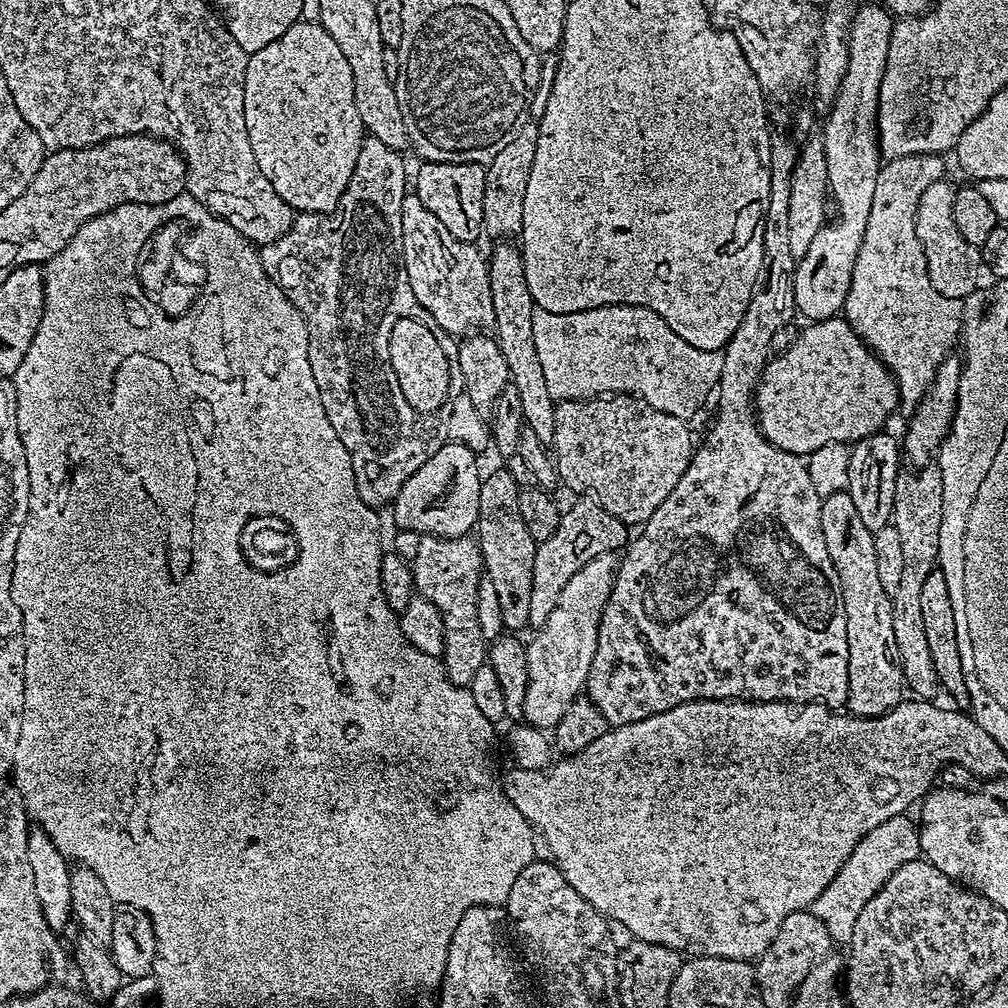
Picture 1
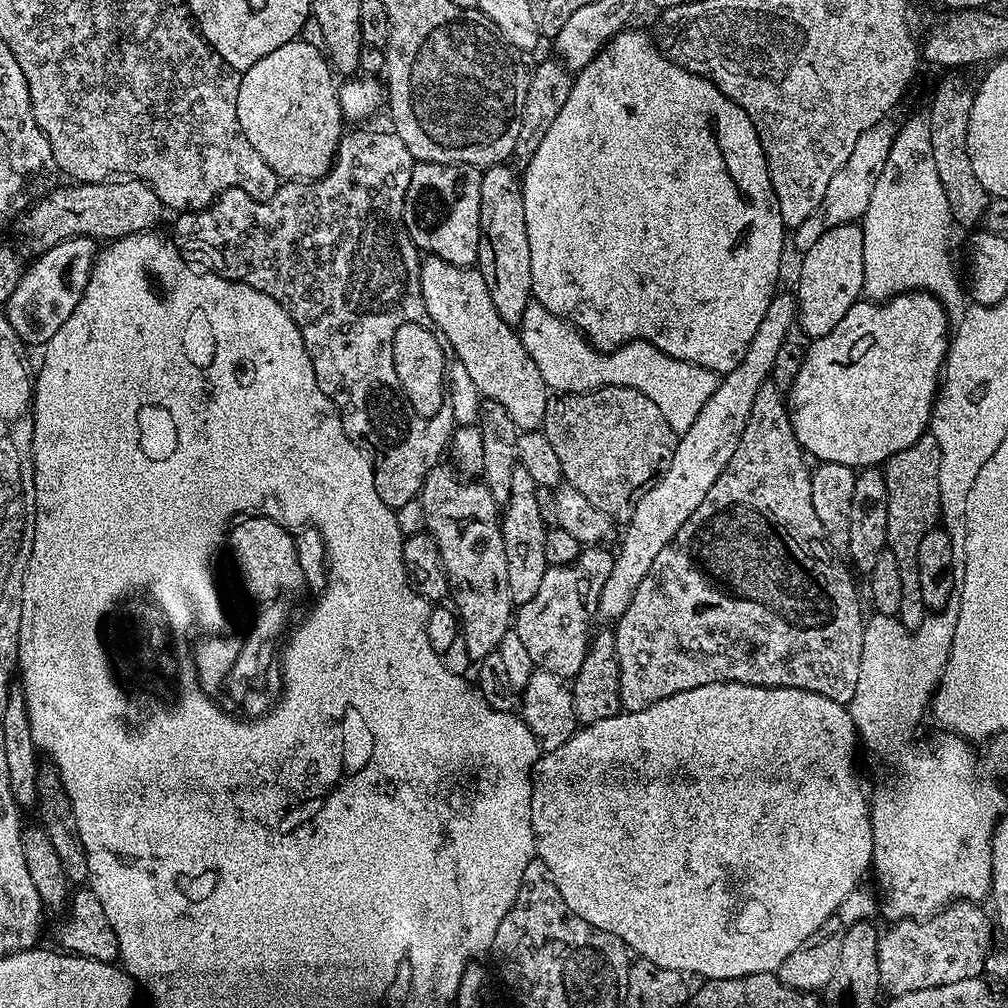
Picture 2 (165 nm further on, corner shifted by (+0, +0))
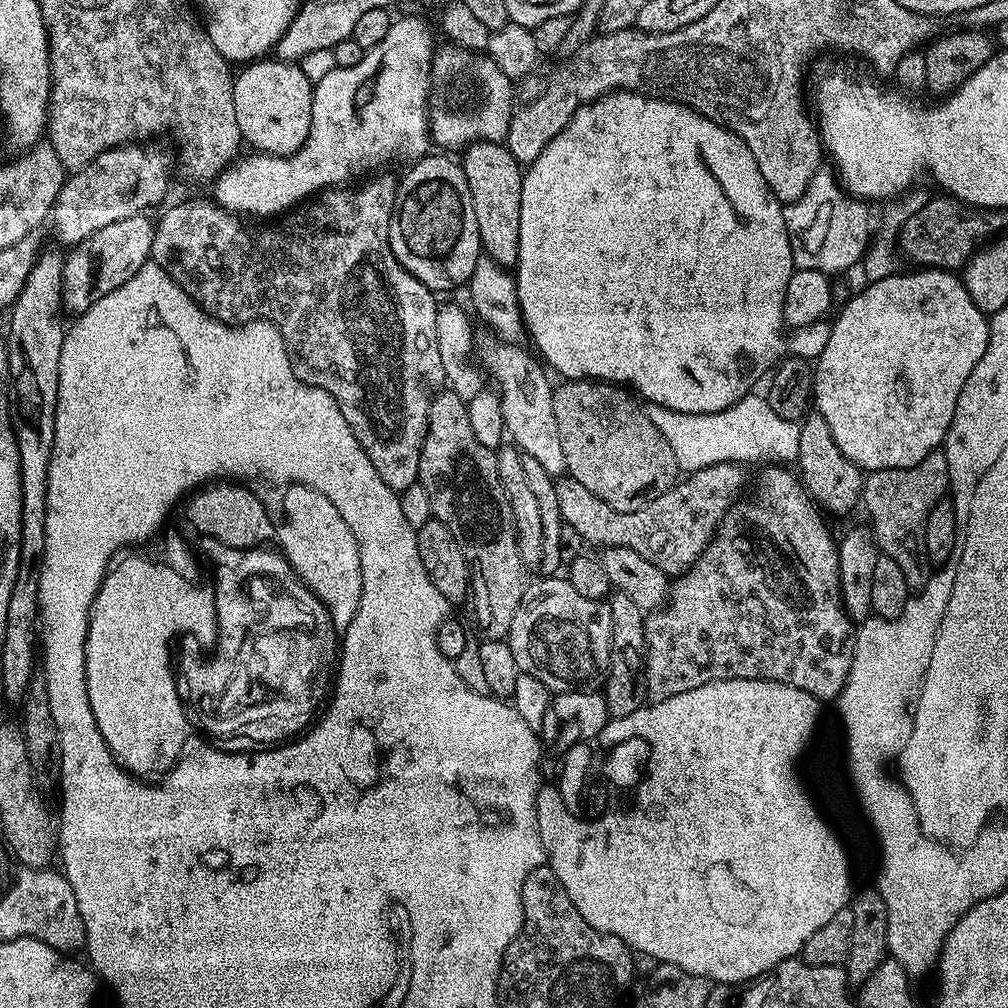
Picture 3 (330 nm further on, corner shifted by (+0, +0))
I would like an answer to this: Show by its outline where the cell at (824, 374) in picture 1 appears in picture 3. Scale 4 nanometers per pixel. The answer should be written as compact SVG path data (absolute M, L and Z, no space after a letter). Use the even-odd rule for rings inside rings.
M924 268L887 276L881 280L865 283L864 289L857 296L848 300L848 305L835 313L836 321L831 321L830 338L826 342L826 350L814 361L812 374L812 399L815 411L826 418L826 426L830 426L830 434L834 434L834 442L838 442L838 450L850 458L865 473L878 470L894 470L918 466L922 458L926 458L943 445L946 434L950 430L950 422L954 418L954 406L958 406L958 394L962 394L962 386L966 386L966 378L970 378L970 370L978 366L978 358L986 352L990 330L989 317L981 308L974 304L974 298L966 290L963 279L955 271L943 268Z

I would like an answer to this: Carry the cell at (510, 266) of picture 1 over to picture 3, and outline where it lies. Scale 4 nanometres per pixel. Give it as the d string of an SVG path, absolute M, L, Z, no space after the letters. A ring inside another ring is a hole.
M474 142L463 149L462 156L470 198L474 202L474 219L478 222L481 249L487 259L493 260L501 268L515 269L524 181L521 165L517 164L508 147L500 142Z

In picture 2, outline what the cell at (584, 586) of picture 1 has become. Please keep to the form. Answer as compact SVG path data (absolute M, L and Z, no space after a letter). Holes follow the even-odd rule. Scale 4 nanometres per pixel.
M777 291L772 297L770 306L766 306L766 318L758 325L754 338L750 338L746 358L734 366L734 370L723 373L719 377L714 394L702 406L698 418L694 418L694 426L690 430L679 433L674 450L674 458L670 462L670 470L662 474L660 481L642 497L642 502L634 510L634 514L626 521L628 528L624 532L624 541L620 544L620 553L615 553L612 561L612 573L606 578L606 586L602 586L599 619L615 622L630 606L634 598L634 590L646 578L654 558L678 534L682 522L698 510L702 498L710 491L710 486L718 482L718 474L726 470L730 458L734 458L734 450L738 450L738 442L742 438L742 430L746 430L746 422L750 418L750 410L754 406L754 398L758 390L769 383L774 358L778 358L778 350L782 350L784 341L789 339L788 332L798 320L798 301L791 291Z

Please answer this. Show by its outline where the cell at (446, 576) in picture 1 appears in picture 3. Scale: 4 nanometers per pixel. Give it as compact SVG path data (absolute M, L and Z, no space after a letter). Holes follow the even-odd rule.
M450 390L443 391L432 396L428 429L418 462L418 483L430 494L434 519L454 534L472 570L470 604L476 607L481 637L503 640L524 597L526 565L519 556L514 516L498 474L497 453L478 442L470 426L465 400Z

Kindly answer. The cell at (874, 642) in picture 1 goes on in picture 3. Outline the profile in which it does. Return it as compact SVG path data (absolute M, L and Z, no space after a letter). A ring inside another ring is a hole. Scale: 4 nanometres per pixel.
M809 411L799 421L799 425L798 475L809 497L825 513L828 511L836 516L846 515L855 504L857 507L861 503L865 473L854 462L850 462L842 450L838 450L838 442L834 442L834 434L830 434L830 426L826 426L826 418L822 418L819 412Z

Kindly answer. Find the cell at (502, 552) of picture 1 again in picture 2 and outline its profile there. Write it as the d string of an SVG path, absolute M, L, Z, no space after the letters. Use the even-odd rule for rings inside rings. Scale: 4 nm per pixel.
M519 466L515 467L511 475L510 498L503 504L500 517L502 542L506 546L508 585L512 603L516 606L530 602L530 598L538 594L538 586L542 586L542 574L546 574L550 567L546 562L546 527L538 511L536 488L529 472Z

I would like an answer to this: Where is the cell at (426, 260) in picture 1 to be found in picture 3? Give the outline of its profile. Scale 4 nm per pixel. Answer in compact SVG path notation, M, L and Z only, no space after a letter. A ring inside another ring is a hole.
M499 338L491 339L485 342L481 352L479 349L478 360L480 356L479 363L483 371L500 383L498 395L507 439L523 455L538 461L546 469L546 474L550 474L553 478L565 475L568 471L566 454L562 454L562 438L558 434L558 421L554 419L552 401L554 384L553 381L548 381L549 373L527 347L519 348L521 346L519 343L505 342Z

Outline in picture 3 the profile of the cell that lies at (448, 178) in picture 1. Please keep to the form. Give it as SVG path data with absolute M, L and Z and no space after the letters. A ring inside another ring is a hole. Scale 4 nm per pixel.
M448 154L421 156L411 165L404 177L399 177L396 189L396 206L392 210L390 222L390 246L398 262L407 272L414 274L418 282L425 284L437 294L451 288L463 289L471 281L476 264L482 259L478 222L474 219L474 202L470 198L470 186L466 174L459 163L451 160Z

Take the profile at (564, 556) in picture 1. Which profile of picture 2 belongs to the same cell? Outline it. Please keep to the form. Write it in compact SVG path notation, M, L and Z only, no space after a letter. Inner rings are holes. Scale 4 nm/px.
M588 546L581 551L580 557L578 557L573 564L558 564L548 567L546 574L542 574L542 586L538 586L538 594L534 594L534 598L530 598L530 602L519 605L519 607L515 609L514 630L518 634L518 638L522 638L522 642L526 646L526 651L530 654L533 665L535 665L536 668L541 668L561 678L571 678L578 674L578 670L582 666L582 658L587 654L590 643L590 631L588 632L588 627L592 624L592 616L594 620L594 617L597 615L600 606L602 586L606 586L606 578L612 573L612 561L614 556L611 551L608 553L606 549L608 548L604 546Z

